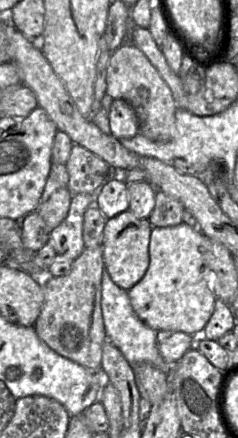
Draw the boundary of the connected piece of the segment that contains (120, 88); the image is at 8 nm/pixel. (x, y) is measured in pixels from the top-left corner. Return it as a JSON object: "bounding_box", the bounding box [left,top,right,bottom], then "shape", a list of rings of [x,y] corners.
{"bounding_box":[106,43,177,142],"shape":[[[124,43],[115,50],[107,68],[106,93],[123,99],[133,108],[139,122],[139,133],[155,142],[169,142],[175,137],[177,105],[172,92],[147,56],[133,43]]]}

